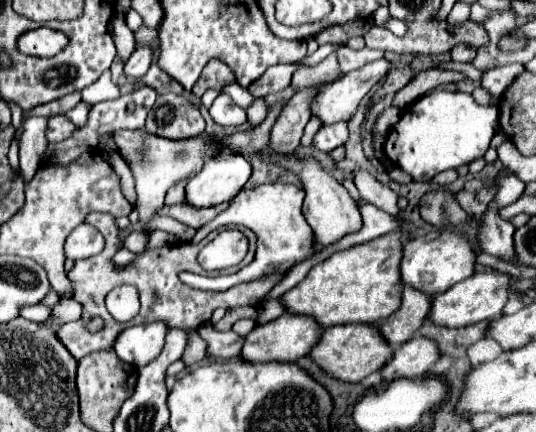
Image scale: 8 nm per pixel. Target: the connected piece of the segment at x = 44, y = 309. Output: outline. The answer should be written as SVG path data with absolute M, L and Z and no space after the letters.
M42 304L24 306L18 316L26 318L26 320L32 320L32 322L42 322L42 320L46 320L50 316L50 308L48 306L42 306Z

